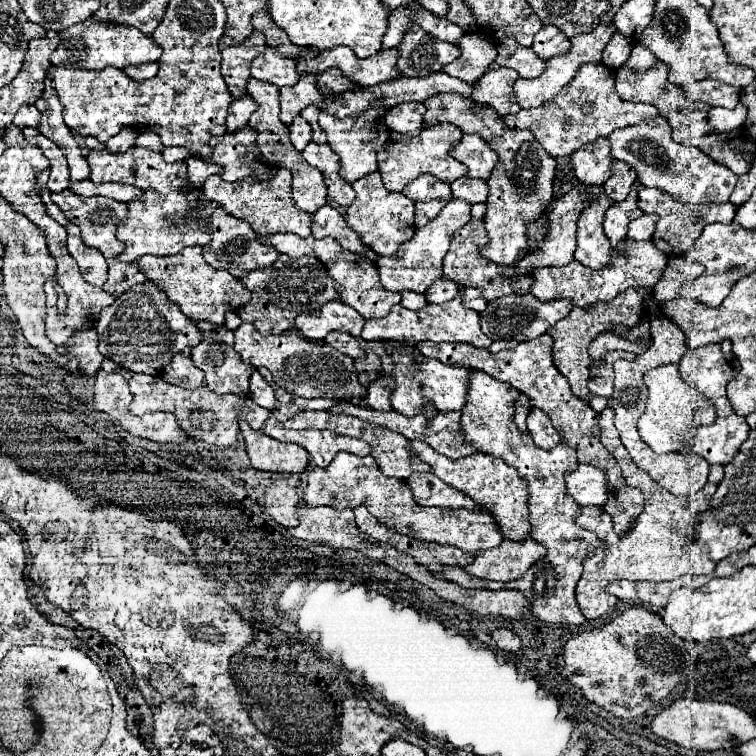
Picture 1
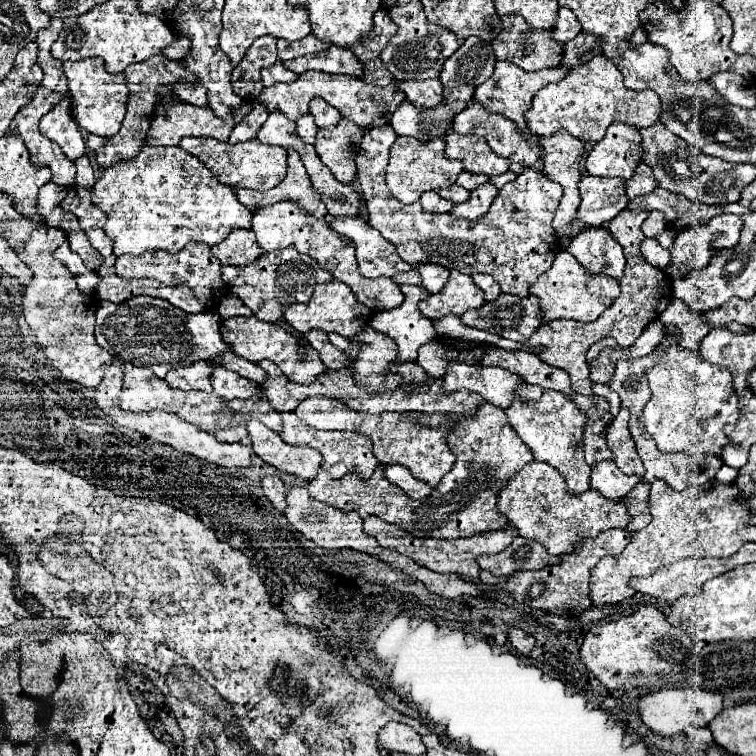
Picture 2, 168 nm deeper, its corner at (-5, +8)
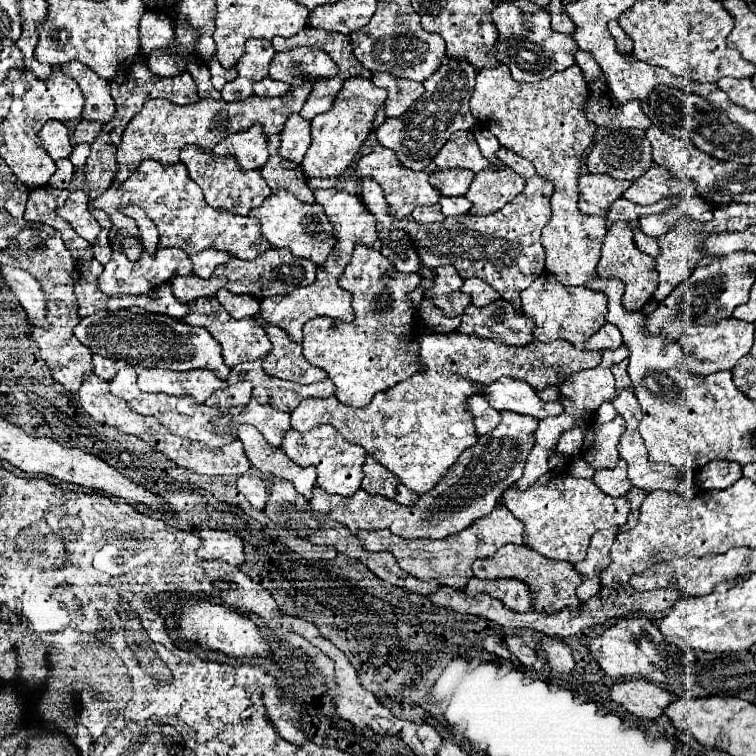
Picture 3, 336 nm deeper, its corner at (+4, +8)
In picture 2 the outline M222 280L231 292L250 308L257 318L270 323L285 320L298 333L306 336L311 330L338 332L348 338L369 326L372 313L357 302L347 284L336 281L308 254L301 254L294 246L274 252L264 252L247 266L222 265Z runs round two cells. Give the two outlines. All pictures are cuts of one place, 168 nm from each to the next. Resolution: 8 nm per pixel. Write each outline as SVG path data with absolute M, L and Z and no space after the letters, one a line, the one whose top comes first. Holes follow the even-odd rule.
M294 246L274 252L264 252L247 266L222 265L222 280L231 292L250 308L257 318L270 323L284 320L284 310L291 304L308 302L318 284L328 284L333 275L324 270L308 254L301 254Z
M335 279L328 284L318 284L308 302L291 304L284 310L284 320L303 336L311 330L318 329L325 333L338 332L351 339L369 326L372 315L369 308L357 302L357 297L347 284Z

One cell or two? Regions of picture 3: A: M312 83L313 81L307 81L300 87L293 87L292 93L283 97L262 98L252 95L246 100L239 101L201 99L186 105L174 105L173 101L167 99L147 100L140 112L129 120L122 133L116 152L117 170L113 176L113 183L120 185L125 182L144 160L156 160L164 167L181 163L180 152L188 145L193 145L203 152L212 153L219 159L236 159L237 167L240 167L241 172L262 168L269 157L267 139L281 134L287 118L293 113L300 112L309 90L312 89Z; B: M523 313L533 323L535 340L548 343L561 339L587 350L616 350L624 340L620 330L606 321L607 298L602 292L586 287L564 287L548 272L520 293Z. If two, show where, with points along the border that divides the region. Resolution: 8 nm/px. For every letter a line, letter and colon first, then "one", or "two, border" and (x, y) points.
A: two, border (267, 138), (257, 124), (251, 125), (246, 130), (226, 135), (211, 150), (212, 152)
B: two, border (606, 322), (593, 334), (583, 346)

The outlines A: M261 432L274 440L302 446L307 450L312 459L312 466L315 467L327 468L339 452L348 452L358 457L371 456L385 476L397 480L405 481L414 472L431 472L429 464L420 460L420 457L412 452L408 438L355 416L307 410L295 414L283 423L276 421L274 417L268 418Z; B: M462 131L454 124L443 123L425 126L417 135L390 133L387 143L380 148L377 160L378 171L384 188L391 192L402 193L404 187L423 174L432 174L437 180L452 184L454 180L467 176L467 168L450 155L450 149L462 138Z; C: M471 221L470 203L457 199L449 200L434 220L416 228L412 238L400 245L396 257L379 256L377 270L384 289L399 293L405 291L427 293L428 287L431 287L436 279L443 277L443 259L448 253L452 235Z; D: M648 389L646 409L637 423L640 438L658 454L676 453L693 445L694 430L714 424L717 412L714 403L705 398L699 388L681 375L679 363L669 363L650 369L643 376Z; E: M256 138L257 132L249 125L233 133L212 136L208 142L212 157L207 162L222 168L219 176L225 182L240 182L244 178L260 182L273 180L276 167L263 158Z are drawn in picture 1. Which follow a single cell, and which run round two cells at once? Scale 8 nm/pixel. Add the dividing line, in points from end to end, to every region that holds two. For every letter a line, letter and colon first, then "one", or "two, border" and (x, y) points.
A: two, border (283, 423), (286, 428), (327, 429), (341, 435), (358, 437), (369, 446), (370, 455)
B: one
C: one
D: one
E: one

